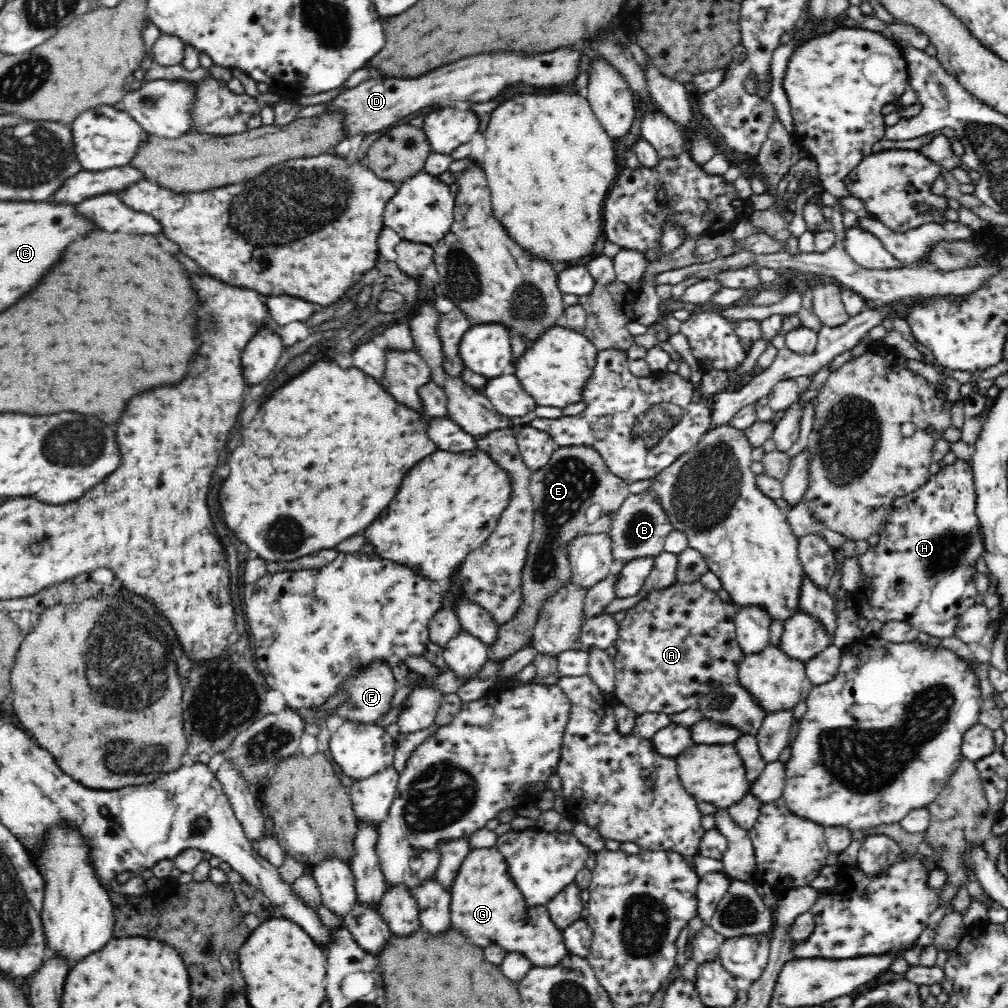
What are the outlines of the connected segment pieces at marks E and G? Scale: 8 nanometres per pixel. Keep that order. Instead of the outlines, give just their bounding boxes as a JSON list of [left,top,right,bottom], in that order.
[[489,447,630,660],[451,847,568,966]]

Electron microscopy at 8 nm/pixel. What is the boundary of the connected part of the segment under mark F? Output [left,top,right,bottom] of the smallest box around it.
[335,664,398,725]

